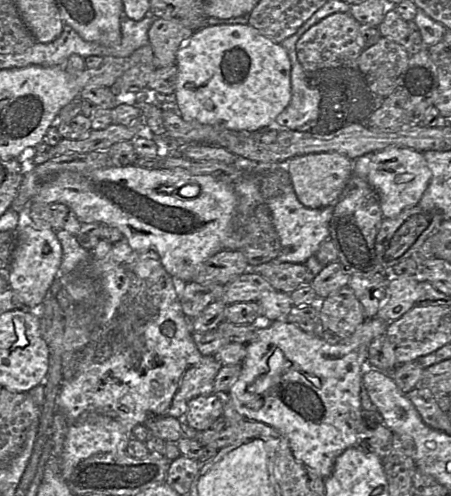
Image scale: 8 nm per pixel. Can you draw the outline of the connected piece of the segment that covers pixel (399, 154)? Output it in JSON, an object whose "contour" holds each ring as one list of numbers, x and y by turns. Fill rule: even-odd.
{"contour":[[391,146,374,152,367,175,367,182,375,191,384,218,393,218,405,209,418,204,425,192,431,172,423,152,407,147]]}

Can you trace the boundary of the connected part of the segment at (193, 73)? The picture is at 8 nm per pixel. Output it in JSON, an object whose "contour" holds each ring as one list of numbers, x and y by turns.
{"contour":[[248,24,205,25,176,52,176,103,186,121,237,132,256,132,274,123,291,100,291,63,286,50]]}

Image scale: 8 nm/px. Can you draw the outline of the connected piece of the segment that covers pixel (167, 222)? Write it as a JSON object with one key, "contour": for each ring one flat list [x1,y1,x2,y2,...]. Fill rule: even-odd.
{"contour":[[132,164,88,172,63,171,45,182,31,202,64,204,74,212,81,224,104,223,119,229,133,250,156,252,167,273,179,284,186,284,192,282,200,265,224,249,224,241,237,206,237,196,234,185,217,180,208,174,193,174,183,168,147,169],[186,185,197,185,198,195,192,198,180,196,178,191],[161,186,171,187,173,192,161,192,159,191]]}

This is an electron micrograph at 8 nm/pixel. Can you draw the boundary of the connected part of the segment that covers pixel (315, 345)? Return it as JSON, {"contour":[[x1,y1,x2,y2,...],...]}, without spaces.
{"contour":[[378,317,366,319,351,336,346,339,339,340,335,344,330,344,322,337,308,334,285,320,261,322,255,331,255,339,246,344,247,353,245,358,240,363,241,372,237,381,232,385,227,395,229,395,235,410,241,416,243,416,246,420,264,423,283,434,289,442,295,459,307,470,316,473,323,479,326,479,333,471,336,458,346,449,355,447,357,444,358,418,363,409,361,405,362,377,363,373,368,368,367,359,369,354,369,346,375,338,385,334,387,326,388,322]]}

